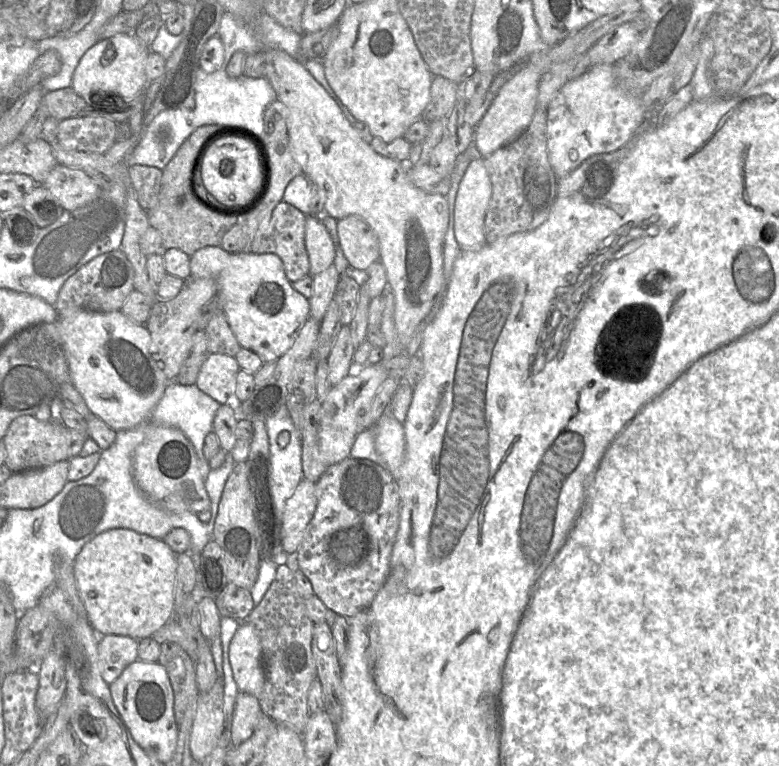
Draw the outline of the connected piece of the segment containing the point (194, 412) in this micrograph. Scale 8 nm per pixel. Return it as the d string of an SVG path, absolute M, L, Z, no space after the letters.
M173 381L167 385L151 417L153 424L175 427L186 435L198 456L199 469L205 481L211 469L204 458L203 445L206 436L213 431L213 420L220 406L220 403L203 393L196 385L181 385Z

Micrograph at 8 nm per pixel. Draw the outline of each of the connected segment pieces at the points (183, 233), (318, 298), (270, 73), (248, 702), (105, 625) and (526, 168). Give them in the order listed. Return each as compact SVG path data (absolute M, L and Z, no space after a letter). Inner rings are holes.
M203 125L197 128L180 146L172 160L162 170L162 183L156 206L149 211L148 221L150 227L158 230L163 239L164 249L177 248L191 257L197 250L207 246L220 246L225 233L240 220L236 214L222 214L212 211L200 204L189 189L189 172L191 164L204 140L221 125Z
M334 265L313 276L314 291L310 301L310 317L321 322L334 298L340 273Z
M283 50L265 51L266 67L265 78L271 83L277 93L278 99L286 105L289 110L287 119L288 140L291 153L296 162L301 166L303 174L324 192L324 211L325 214L340 220L347 216L358 216L364 219L377 236L380 247L380 260L384 264L387 273L388 288L395 296L395 326L397 332L397 344L400 349L405 350L413 335L417 332L419 324L428 316L435 307L441 305L445 292L445 275L444 275L444 241L449 224L449 207L445 196L425 192L411 183L407 173L407 163L402 163L378 154L370 144L362 140L359 133L345 118L340 107L335 100L327 93L324 87L310 74L305 68L304 63L297 58L290 56Z
M238 693L231 720L231 746L238 746L251 737L261 713L259 701L255 696Z
M116 528L102 532L86 543L77 555L73 573L87 619L100 635L128 636L138 641L151 637L173 617L176 553L159 538Z
M537 107L529 127L517 139L483 158L492 185L484 225L487 244L541 226L556 201L558 185L547 150L547 109Z

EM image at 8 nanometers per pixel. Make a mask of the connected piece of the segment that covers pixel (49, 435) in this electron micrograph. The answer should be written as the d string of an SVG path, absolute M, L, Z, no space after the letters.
M31 415L14 419L2 439L6 450L4 465L12 472L22 472L46 467L59 461L69 461L68 431L61 421L40 421Z

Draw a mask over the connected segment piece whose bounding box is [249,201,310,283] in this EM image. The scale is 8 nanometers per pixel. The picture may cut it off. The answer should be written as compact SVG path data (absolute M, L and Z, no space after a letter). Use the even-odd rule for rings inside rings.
M284 201L280 202L271 215L267 226L260 226L249 252L255 254L275 254L283 262L286 276L291 283L310 275L310 262L305 244L306 215Z

